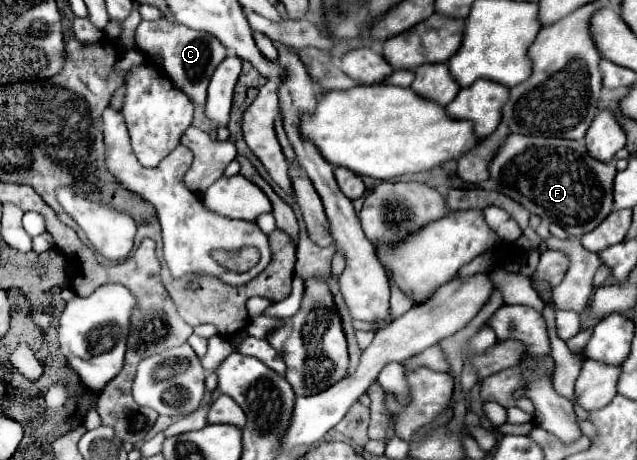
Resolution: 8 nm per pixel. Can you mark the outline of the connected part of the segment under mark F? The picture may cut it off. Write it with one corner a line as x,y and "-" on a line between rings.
509,134
489,166
489,184
525,206
531,214
561,226
569,236
583,236
613,210
615,166
587,154
581,140

